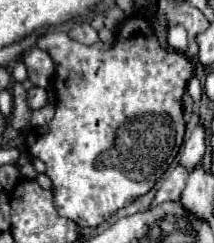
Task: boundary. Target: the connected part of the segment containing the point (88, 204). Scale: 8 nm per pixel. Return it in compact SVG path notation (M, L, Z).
M128 17L112 47L104 43L84 47L66 33L46 33L38 41L38 47L50 53L58 69L58 105L54 119L40 133L34 129L26 137L26 147L32 157L42 159L48 167L46 175L54 183L54 207L58 215L72 219L80 227L98 227L118 209L148 193L182 145L186 123L182 119L180 101L188 77L192 77L192 65L182 53L166 51L160 47L158 39L152 39L156 39L156 35L146 19Z

